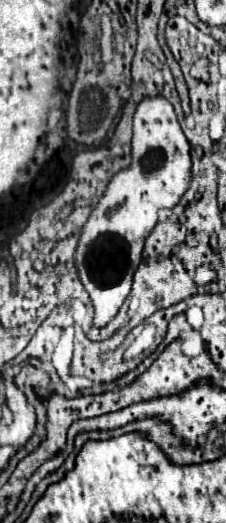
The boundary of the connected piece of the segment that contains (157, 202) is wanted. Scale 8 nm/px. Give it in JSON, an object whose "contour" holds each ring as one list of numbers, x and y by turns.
{"contour":[[157,95,147,97,137,105,135,117,133,117,133,143,131,143,131,165,117,171,113,179,107,185,107,191,99,199,99,203,93,207,87,223,81,229,77,251,75,251,75,269,79,273,79,281,83,283,85,291,91,297,95,315,93,315,93,327,101,329,105,327,119,311,123,301,127,299,133,283,133,275,141,263,143,243,157,225,157,213,161,209,173,209,183,193,189,187,191,181,191,155,189,155,189,141,185,139,181,125,175,117,173,105]]}

